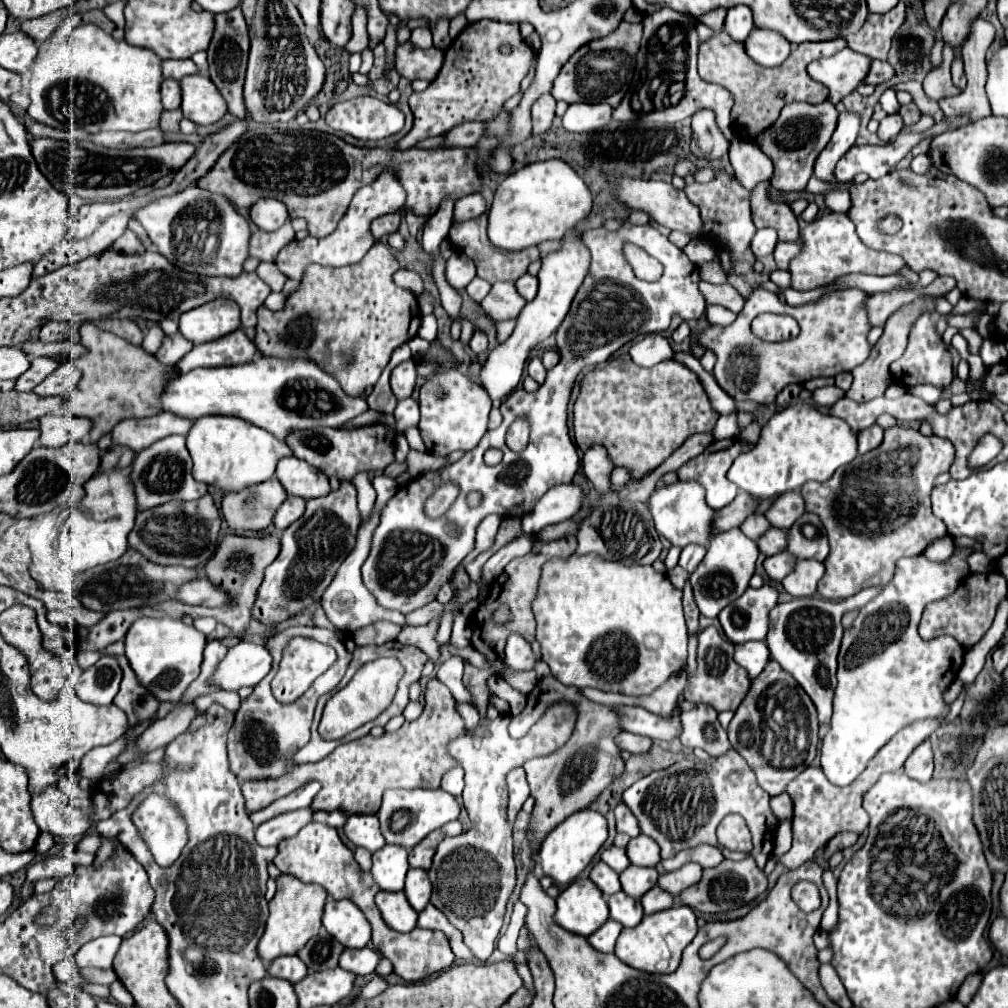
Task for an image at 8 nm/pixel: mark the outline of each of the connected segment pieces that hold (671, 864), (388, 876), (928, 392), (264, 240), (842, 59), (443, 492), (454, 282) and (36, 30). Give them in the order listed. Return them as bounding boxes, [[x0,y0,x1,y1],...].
[[662,844,724,872],[372,844,408,892],[910,384,946,404],[248,220,294,262],[808,48,870,104],[424,482,460,518],[446,252,476,290],[20,10,74,44]]

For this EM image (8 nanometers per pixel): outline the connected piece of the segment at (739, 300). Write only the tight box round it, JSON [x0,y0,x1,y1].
[700,282,744,312]

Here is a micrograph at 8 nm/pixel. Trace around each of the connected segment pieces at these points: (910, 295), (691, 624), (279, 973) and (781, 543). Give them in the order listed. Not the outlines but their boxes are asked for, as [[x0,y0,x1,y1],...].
[[868,288,920,326],[682,582,700,634],[268,956,306,984],[758,528,788,556]]

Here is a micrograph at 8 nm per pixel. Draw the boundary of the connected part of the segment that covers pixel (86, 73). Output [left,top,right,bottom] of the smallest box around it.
[26,24,164,134]

